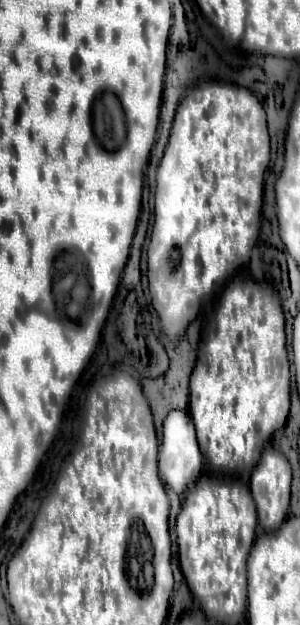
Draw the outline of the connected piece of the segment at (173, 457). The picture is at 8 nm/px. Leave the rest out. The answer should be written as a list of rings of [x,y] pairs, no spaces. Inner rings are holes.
[[[172,411],[166,421],[164,421],[164,437],[160,445],[160,455],[158,455],[158,467],[160,467],[160,477],[162,481],[176,491],[180,497],[186,493],[186,487],[194,483],[194,479],[200,475],[202,469],[202,453],[198,449],[196,441],[196,431],[192,425],[192,419],[184,411]]]

